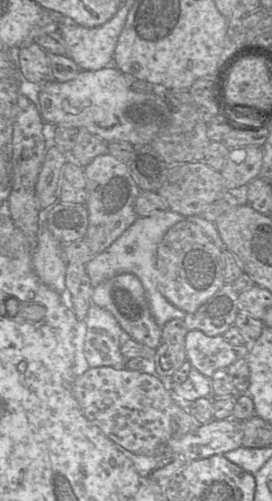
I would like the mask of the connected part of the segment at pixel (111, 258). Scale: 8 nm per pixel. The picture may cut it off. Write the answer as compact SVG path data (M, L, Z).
M170 209L148 217L137 217L135 221L103 252L93 257L85 264L91 283L97 285L107 279L123 273L136 275L144 286L148 298L149 309L156 323L162 327L172 319L182 319L187 314L172 305L158 290L156 284L156 254L158 246L165 233L176 223L187 221L197 224L212 242L226 249L215 223L207 221L201 216L184 216Z

